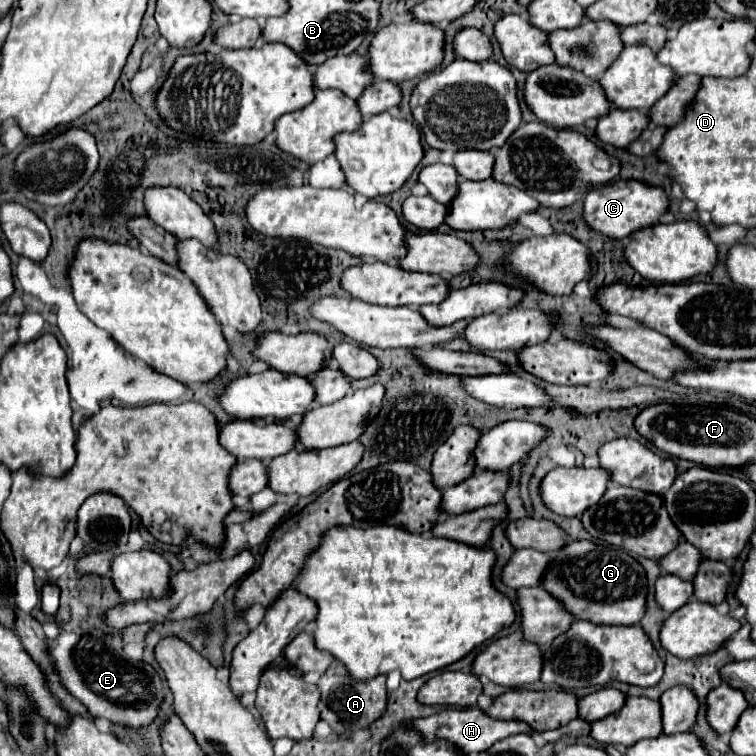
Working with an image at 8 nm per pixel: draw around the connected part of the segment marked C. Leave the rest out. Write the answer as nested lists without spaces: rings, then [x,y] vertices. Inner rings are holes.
[[[614,180],[606,186],[594,188],[584,200],[584,220],[586,224],[614,240],[622,240],[638,228],[648,228],[658,222],[658,218],[668,210],[668,196],[662,188],[646,186],[638,180]]]

